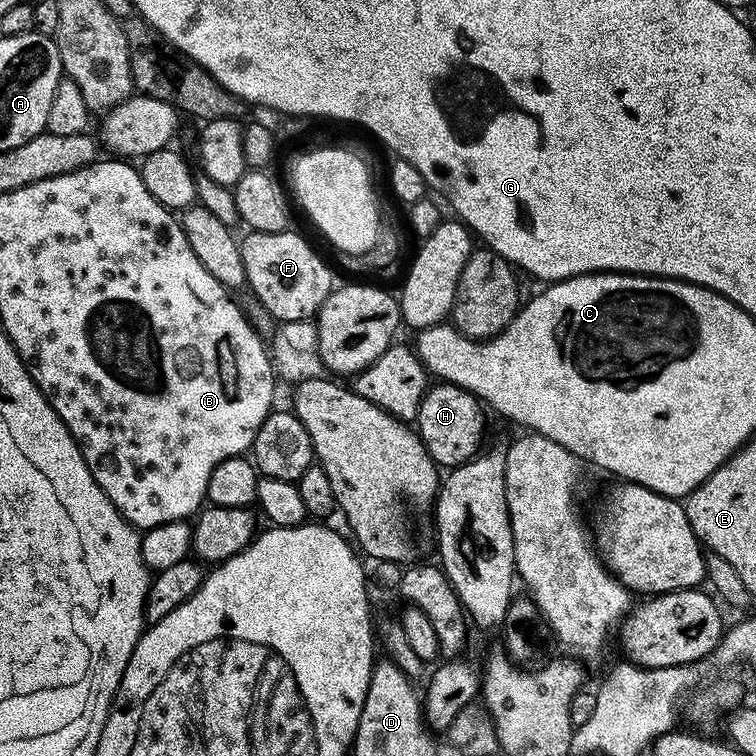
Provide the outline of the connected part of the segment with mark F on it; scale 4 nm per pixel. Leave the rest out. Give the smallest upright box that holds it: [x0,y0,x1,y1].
[239,230,334,322]

